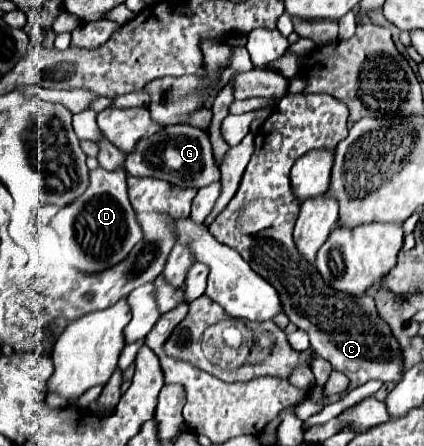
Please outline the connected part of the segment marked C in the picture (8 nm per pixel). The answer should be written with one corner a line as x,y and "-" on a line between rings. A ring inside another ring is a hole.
288,93
284,99
280,99
272,111
272,115
262,123
262,127
258,129
256,137
254,137
254,155
242,175
240,187
236,191
236,195
232,197
232,201
228,203
228,207
212,221
212,225
208,227
210,233
224,245
236,249
244,261
248,261
248,265
262,275
278,293
280,293
280,301
284,305
284,313
290,317
290,321
294,325
298,325
298,329
304,329
310,335
310,347
314,349
314,353
318,353
320,357
328,359
330,365
336,371
342,371
348,379
350,385
346,391
340,393
340,397
344,397
348,391
352,391
358,385
364,385
368,379
380,379
380,381
398,381
400,379
400,369
402,369
402,357
400,357
400,347
398,341
392,337
392,331
388,327
388,323
384,323
376,311
376,303
372,297
368,295
346,295
346,293
338,293
332,287
328,287
322,277
320,277
320,285
318,285
318,271
314,265
308,265
308,261
304,261
304,257
298,253
293,240
293,228
298,217
298,209
300,205
294,203
292,197
292,189
290,189
290,169
292,165
304,157
308,151
312,149
328,149
334,151
336,145
348,137
348,105
342,103
340,99
326,95
326,93
-
254,201
262,201
266,211
274,211
276,217
272,221
272,227
262,229
256,235
244,235
240,231
240,215
242,209

